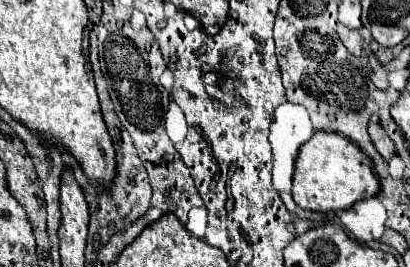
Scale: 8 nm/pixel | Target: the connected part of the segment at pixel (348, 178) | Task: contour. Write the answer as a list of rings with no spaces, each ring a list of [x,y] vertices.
[[[314,133],[310,141],[300,147],[292,183],[292,195],[298,207],[310,211],[340,211],[350,209],[356,201],[374,197],[380,183],[372,169],[372,159],[350,139],[336,133]]]

